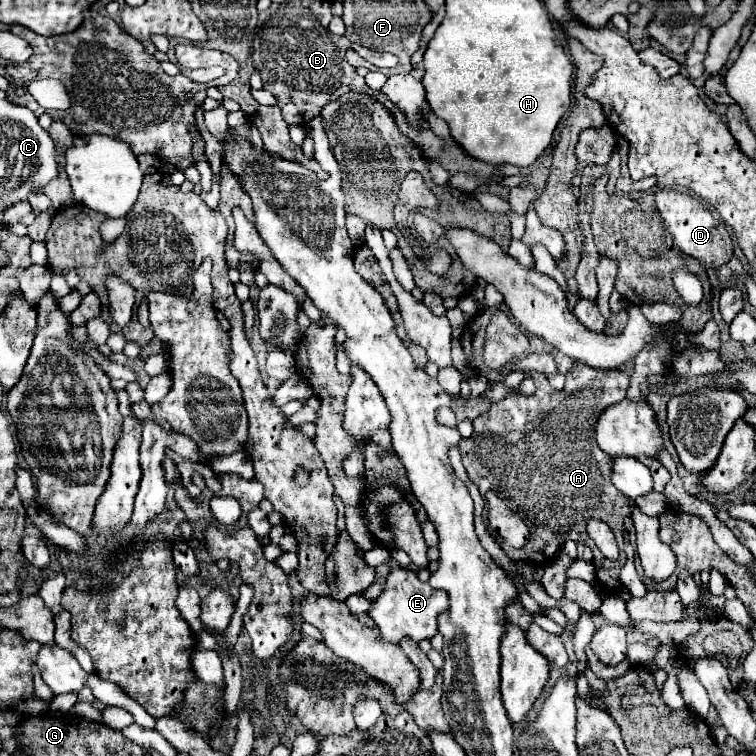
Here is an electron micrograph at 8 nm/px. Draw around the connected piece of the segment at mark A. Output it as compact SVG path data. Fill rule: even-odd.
M576 362L576 364L570 368L570 372L566 374L566 386L564 386L562 392L552 390L552 386L548 384L548 380L546 380L540 372L526 370L526 378L532 378L534 384L536 384L536 390L534 390L530 396L522 396L522 394L518 392L518 388L512 388L510 396L506 396L506 398L502 398L500 402L492 404L486 414L482 414L482 416L478 416L478 418L474 420L474 434L472 434L470 438L466 438L466 440L460 440L462 464L464 464L466 472L468 472L468 478L470 478L472 482L476 482L476 486L480 488L480 494L486 494L488 490L494 490L494 492L506 502L506 506L508 506L510 510L514 510L514 512L526 522L526 526L528 526L528 530L530 530L530 538L528 538L526 546L522 546L520 550L516 550L516 548L512 548L512 546L508 546L508 544L502 544L502 540L498 540L500 546L502 546L502 550L504 550L512 560L530 560L530 562L536 562L536 564L546 564L546 560L552 560L552 558L560 552L562 542L566 542L566 540L586 542L586 544L592 548L592 552L594 552L594 566L596 566L596 572L598 572L598 584L602 586L604 592L614 592L614 590L618 590L618 586L620 586L620 584L618 584L618 570L620 570L620 568L624 566L624 562L626 562L624 552L622 552L620 560L616 560L616 562L606 560L606 558L600 554L598 546L588 538L588 534L586 534L586 522L588 522L590 518L598 518L598 520L606 522L606 524L614 530L614 534L616 534L620 546L624 544L624 542L622 542L622 530L624 530L624 518L630 516L630 504L628 504L628 498L622 496L618 490L614 490L614 484L610 482L610 456L598 448L596 438L594 438L594 436L596 436L596 430L594 430L594 428L596 428L598 412L602 412L606 406L610 406L610 404L614 404L614 402L622 402L622 400L624 400L624 394L626 394L628 386L630 386L628 372L624 372L624 370L594 370L592 366L584 366L582 362ZM520 458L532 458L532 478L530 478L530 474L528 474L528 462L520 462Z

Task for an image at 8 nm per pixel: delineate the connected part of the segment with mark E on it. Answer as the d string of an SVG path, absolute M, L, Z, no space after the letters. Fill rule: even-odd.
M396 566L396 568L390 568L386 582L384 582L384 590L374 600L368 614L376 622L380 636L386 638L386 642L398 644L406 636L412 638L414 642L432 638L438 632L436 618L442 610L446 610L446 592L444 590L432 588L428 582L420 582L414 570Z

